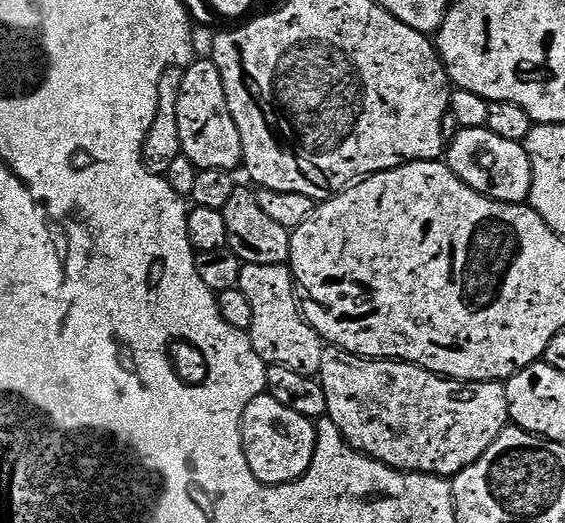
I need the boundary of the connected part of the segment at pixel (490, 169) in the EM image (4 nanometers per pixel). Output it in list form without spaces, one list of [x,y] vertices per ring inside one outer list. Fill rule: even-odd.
[[[487,127],[460,129],[455,132],[456,140],[446,147],[446,162],[470,189],[487,199],[497,199],[499,203],[524,203],[532,188],[530,157],[523,143],[505,141],[498,133],[490,133]]]

